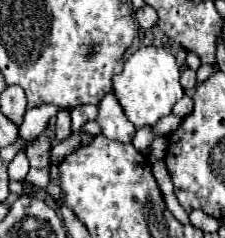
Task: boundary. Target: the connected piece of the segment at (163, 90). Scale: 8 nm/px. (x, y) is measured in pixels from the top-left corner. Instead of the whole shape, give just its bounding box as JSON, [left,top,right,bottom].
[113,47,183,129]

